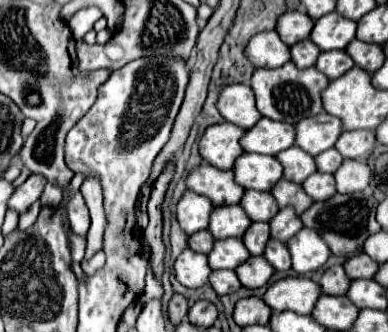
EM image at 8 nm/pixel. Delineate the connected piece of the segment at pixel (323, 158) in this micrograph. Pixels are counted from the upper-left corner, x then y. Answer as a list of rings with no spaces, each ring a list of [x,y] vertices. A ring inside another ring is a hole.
[[[329,148],[323,154],[315,156],[315,164],[317,164],[319,172],[331,172],[333,174],[333,170],[337,170],[341,166],[341,162],[343,162],[343,158],[335,148]]]

